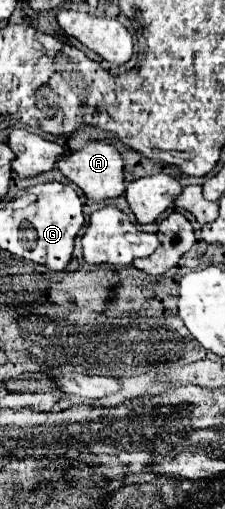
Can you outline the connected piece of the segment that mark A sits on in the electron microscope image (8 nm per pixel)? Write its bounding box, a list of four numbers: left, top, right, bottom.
[57,139,125,201]

